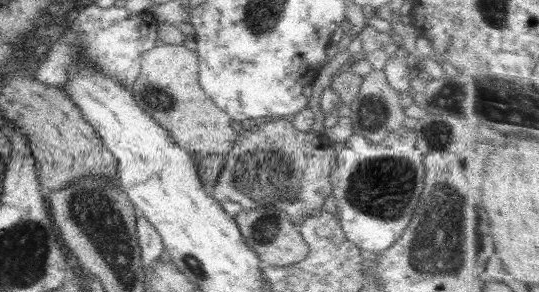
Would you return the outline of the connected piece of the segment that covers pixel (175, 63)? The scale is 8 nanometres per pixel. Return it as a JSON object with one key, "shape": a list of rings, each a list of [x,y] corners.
{"shape":[[[164,43],[142,54],[139,76],[129,90],[135,102],[165,130],[169,130],[177,144],[191,144],[193,148],[199,148],[199,154],[211,152],[211,155],[227,155],[235,140],[235,130],[231,128],[233,120],[207,96],[198,78],[196,51],[183,44]]]}

